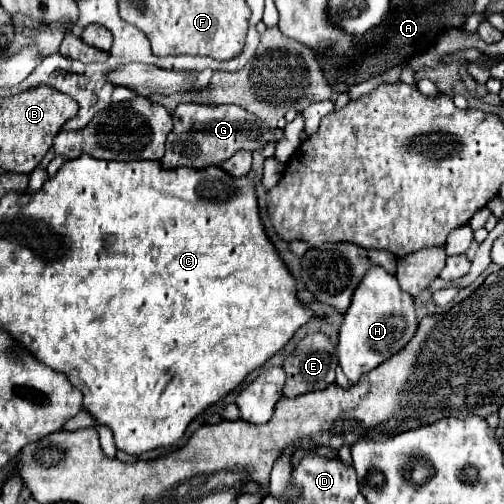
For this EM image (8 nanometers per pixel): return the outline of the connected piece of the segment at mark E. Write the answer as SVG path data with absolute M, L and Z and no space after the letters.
M311 333L285 357L283 367L287 373L285 397L299 397L309 391L325 389L335 383L337 357L333 355L333 343L323 333Z

